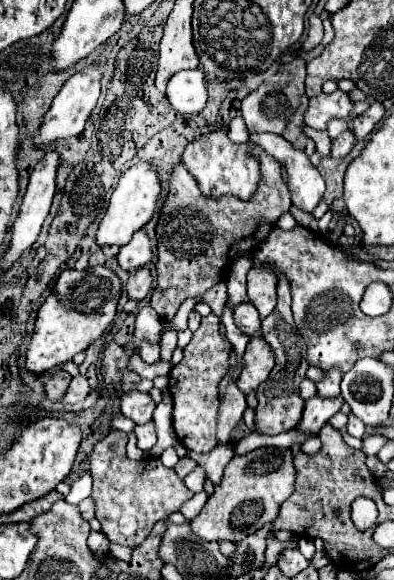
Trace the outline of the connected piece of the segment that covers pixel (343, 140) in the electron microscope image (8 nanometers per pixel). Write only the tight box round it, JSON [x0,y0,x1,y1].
[332,129,356,159]

